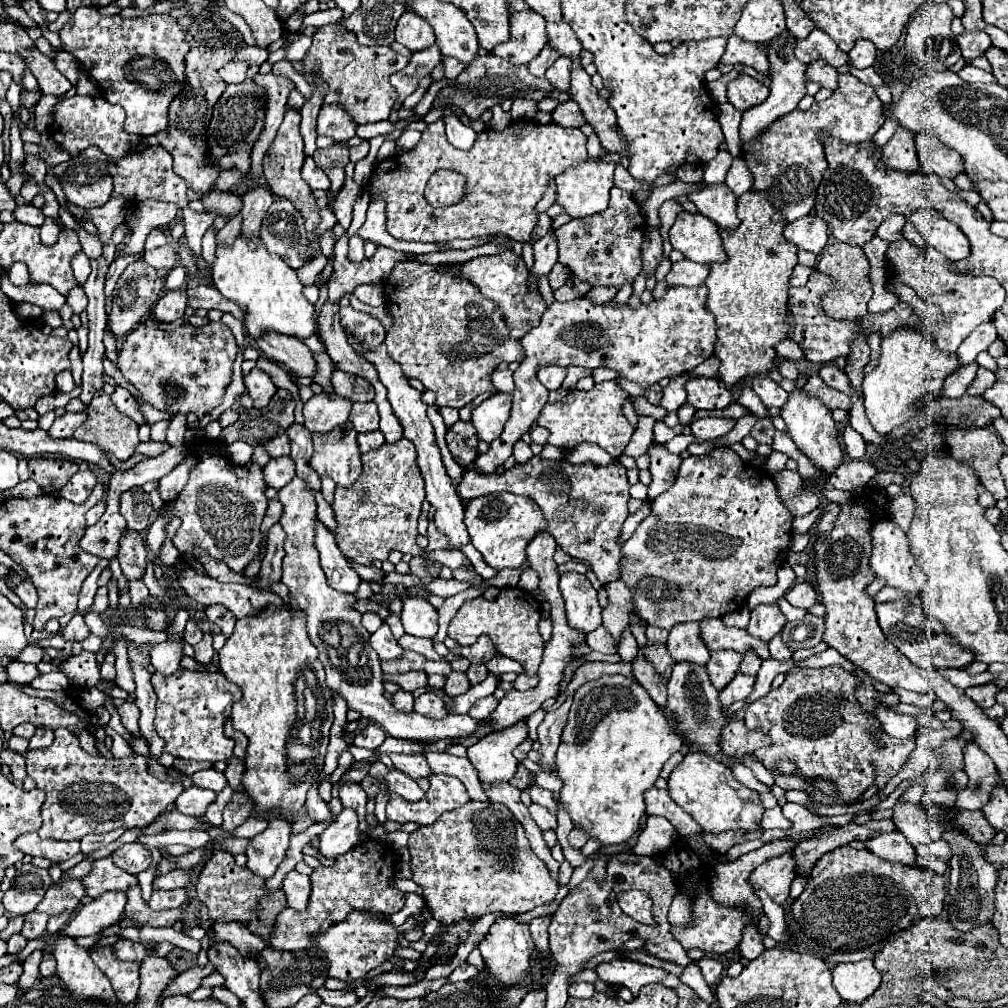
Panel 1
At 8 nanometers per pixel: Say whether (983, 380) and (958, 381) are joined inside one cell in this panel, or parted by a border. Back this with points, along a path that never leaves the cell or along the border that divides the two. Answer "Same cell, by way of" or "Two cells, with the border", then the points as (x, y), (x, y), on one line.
Two cells, with the border (966, 393), (967, 388), (969, 387), (969, 384), (974, 380), (974, 377), (976, 376), (979, 367)

